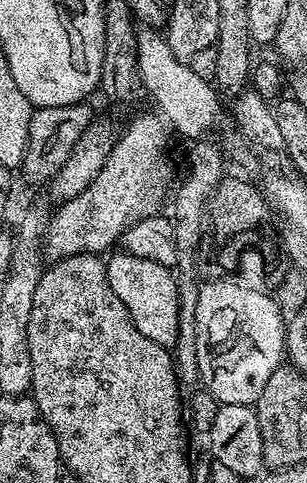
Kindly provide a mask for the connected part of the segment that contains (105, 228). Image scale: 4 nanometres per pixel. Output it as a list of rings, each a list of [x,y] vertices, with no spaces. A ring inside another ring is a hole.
[[[151,112],[140,113],[123,134],[121,132],[115,139],[112,154],[108,154],[108,162],[104,162],[104,170],[96,174],[92,186],[88,186],[84,194],[76,194],[76,198],[61,201],[57,205],[58,209],[52,212],[44,237],[44,252],[51,261],[57,262],[69,256],[105,253],[105,248],[113,249],[116,242],[121,241],[122,231],[129,224],[142,219],[143,216],[155,215],[161,209],[158,207],[161,206],[166,191],[167,196],[171,191],[170,172],[166,169],[166,143],[169,142],[170,136],[172,137],[172,132],[161,115]]]

